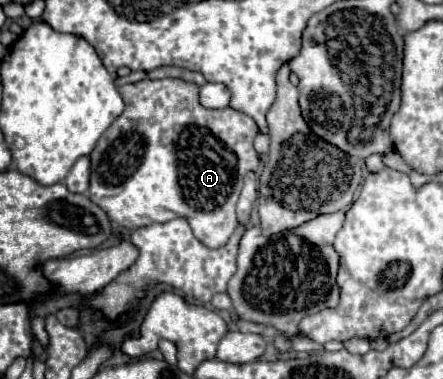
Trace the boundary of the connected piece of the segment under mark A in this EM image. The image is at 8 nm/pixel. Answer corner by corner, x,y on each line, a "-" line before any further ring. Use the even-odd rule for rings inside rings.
163,78
141,80
119,88
125,102
123,114
105,130
95,150
91,152
91,188
89,198
107,212
109,220
121,228
135,230
149,224
169,222
177,216
187,218
191,230
199,242
207,248
221,248
231,238
239,220
235,204
247,172
259,168
259,156
253,148
257,136
257,124
233,108
209,110
199,104
197,84
-
133,160
135,168
127,166

